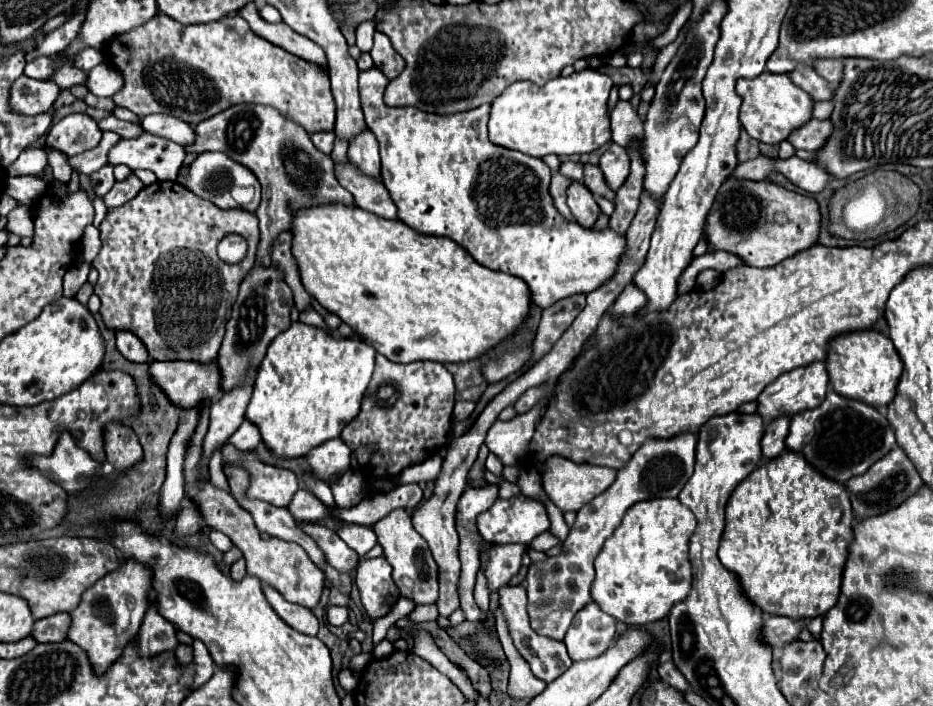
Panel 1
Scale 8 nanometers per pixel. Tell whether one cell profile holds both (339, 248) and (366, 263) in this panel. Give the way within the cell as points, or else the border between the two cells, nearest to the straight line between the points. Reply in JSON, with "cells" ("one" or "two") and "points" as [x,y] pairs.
{"cells":"one","points":[[360,248]]}

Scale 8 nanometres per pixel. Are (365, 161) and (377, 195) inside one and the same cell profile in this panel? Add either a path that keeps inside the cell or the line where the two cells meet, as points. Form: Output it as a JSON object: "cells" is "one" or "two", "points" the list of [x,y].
{"cells":"two","points":[[348,161],[351,161],[353,166],[356,166],[361,171],[361,174],[377,182],[381,181]]}

